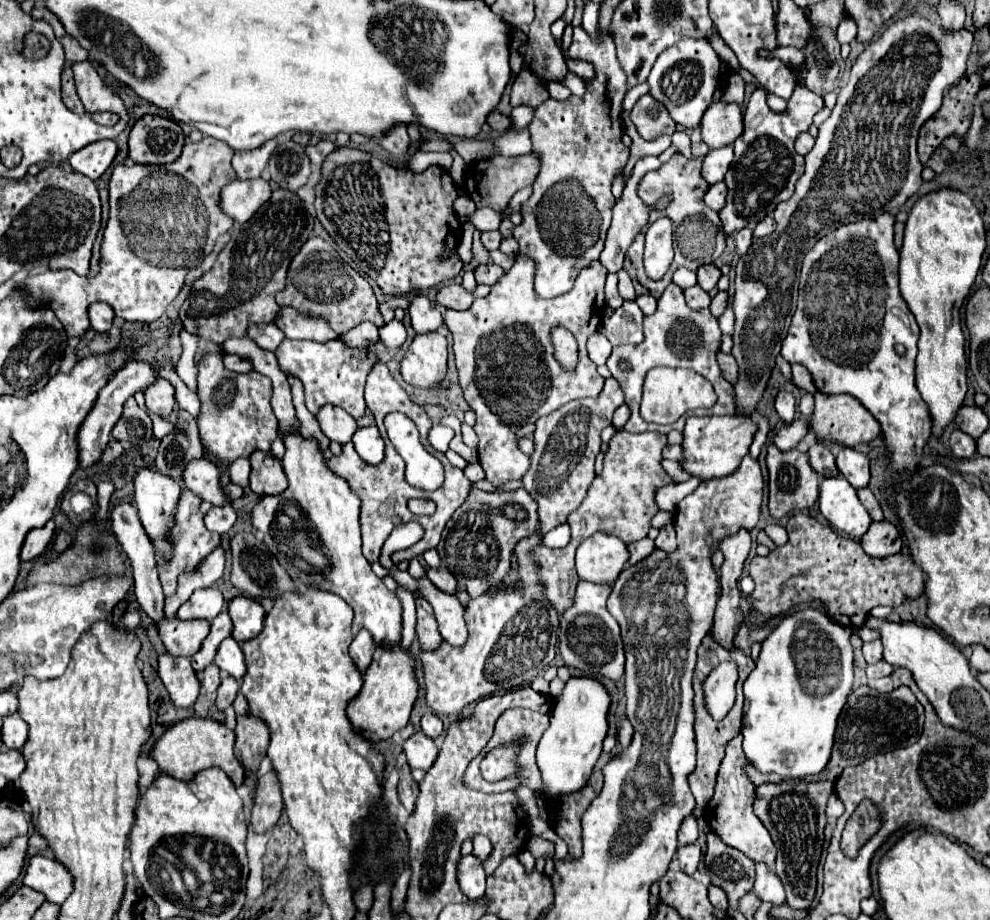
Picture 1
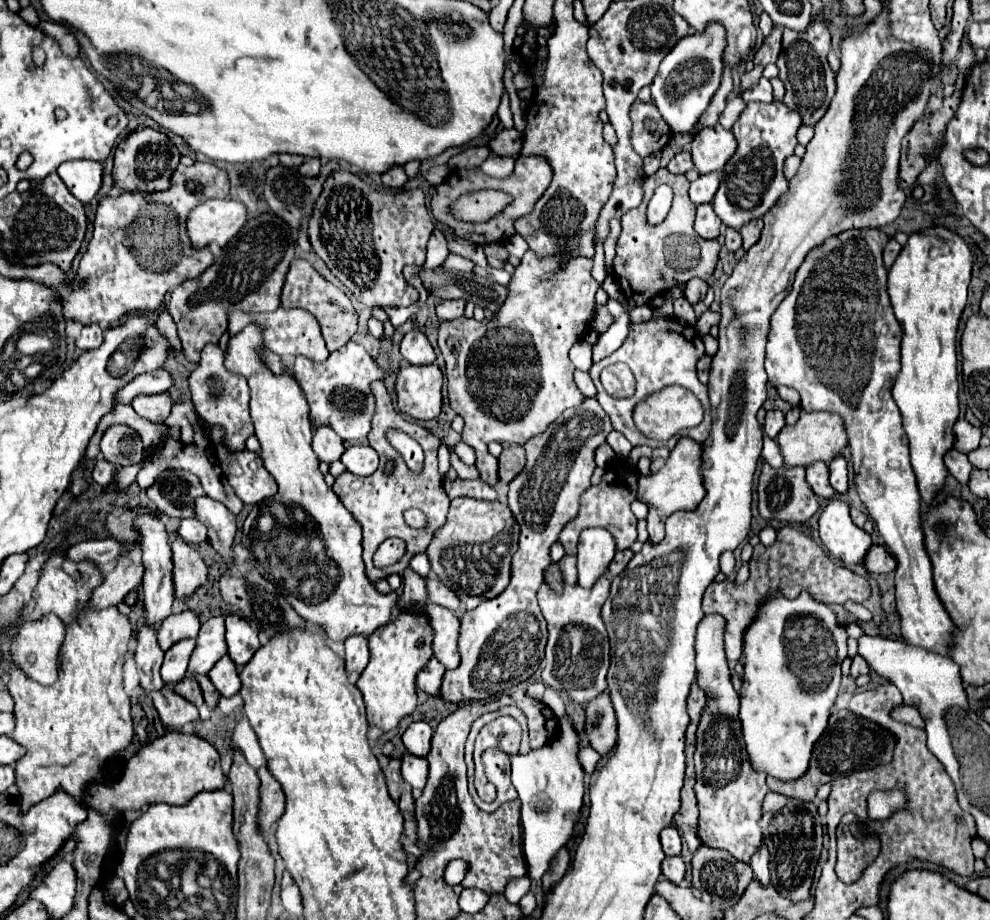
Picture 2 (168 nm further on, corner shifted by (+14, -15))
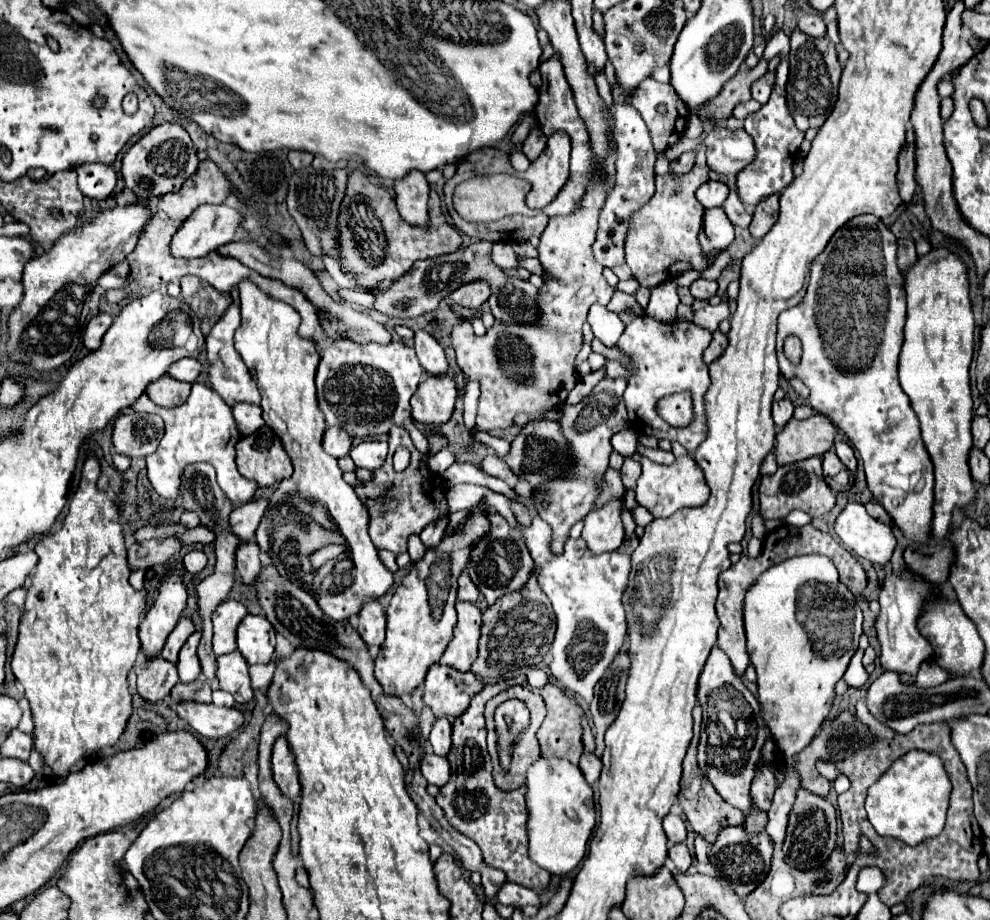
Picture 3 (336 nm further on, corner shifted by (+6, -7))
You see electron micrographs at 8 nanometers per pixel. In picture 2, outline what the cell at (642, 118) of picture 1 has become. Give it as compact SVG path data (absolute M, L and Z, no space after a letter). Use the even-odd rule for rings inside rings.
M636 100L630 108L630 118L630 144L638 156L646 158L652 152L662 150L672 140L670 128L664 124L664 120L660 120L660 114L652 104Z

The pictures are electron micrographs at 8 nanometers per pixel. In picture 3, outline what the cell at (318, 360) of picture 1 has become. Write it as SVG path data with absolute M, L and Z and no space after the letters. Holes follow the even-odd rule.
M340 340L340 344L330 344L322 350L316 372L318 404L326 416L326 424L344 428L352 438L380 438L386 436L392 426L400 426L410 432L416 450L428 452L428 440L418 432L410 410L410 398L422 378L424 368L420 368L414 348L404 342L360 346L350 340Z

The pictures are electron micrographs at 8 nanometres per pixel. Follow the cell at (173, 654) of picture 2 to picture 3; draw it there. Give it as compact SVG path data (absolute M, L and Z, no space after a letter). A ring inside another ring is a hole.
M194 632L184 648L180 650L180 656L178 656L178 676L180 676L180 682L194 682L198 678L198 674L202 672L200 670L200 662L198 662L198 656L196 656L196 648L198 648L198 642L200 642L200 632Z

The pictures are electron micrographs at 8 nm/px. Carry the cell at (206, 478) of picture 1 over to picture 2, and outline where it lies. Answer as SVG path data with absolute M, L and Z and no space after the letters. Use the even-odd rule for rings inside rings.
M200 496L194 500L194 518L208 528L208 538L212 546L222 554L222 558L232 562L234 554L230 546L236 534L236 516L218 500Z

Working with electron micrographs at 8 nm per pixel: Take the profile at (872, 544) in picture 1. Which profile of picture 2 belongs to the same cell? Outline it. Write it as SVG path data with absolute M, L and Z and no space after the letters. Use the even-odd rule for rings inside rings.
M872 544L866 558L864 558L864 568L870 574L874 574L874 572L892 572L896 568L896 560L892 558L892 554L884 546Z

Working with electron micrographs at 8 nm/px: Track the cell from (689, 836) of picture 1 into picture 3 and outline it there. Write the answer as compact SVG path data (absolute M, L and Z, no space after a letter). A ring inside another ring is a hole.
M666 814L664 816L664 832L666 832L666 836L672 844L678 844L678 842L686 840L686 824L680 816Z

